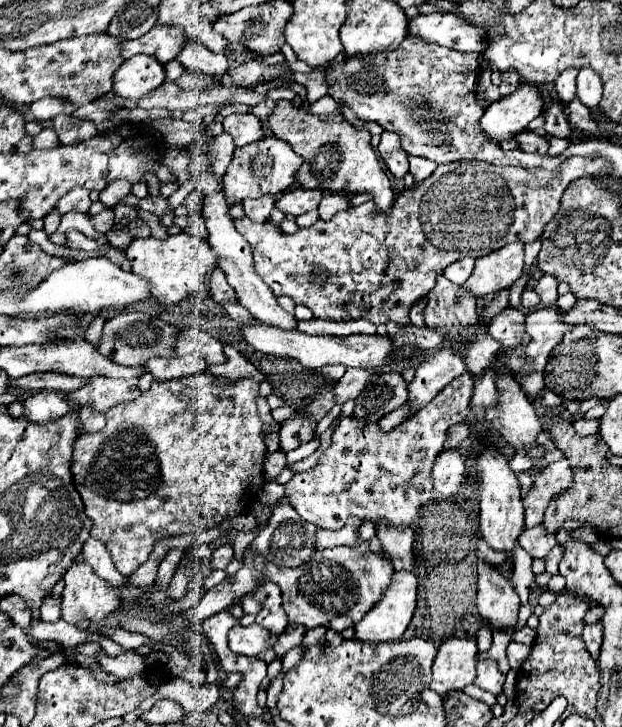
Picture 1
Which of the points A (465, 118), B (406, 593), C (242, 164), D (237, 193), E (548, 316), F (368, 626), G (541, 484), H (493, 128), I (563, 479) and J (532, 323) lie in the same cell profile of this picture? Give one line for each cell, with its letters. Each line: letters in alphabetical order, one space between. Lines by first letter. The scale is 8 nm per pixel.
A
B F
C D
E J
G I
H

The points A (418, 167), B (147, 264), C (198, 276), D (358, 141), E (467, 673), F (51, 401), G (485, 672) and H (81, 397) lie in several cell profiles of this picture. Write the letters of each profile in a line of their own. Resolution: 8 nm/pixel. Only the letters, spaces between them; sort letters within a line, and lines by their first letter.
A
B C
D
E
F
G
H

